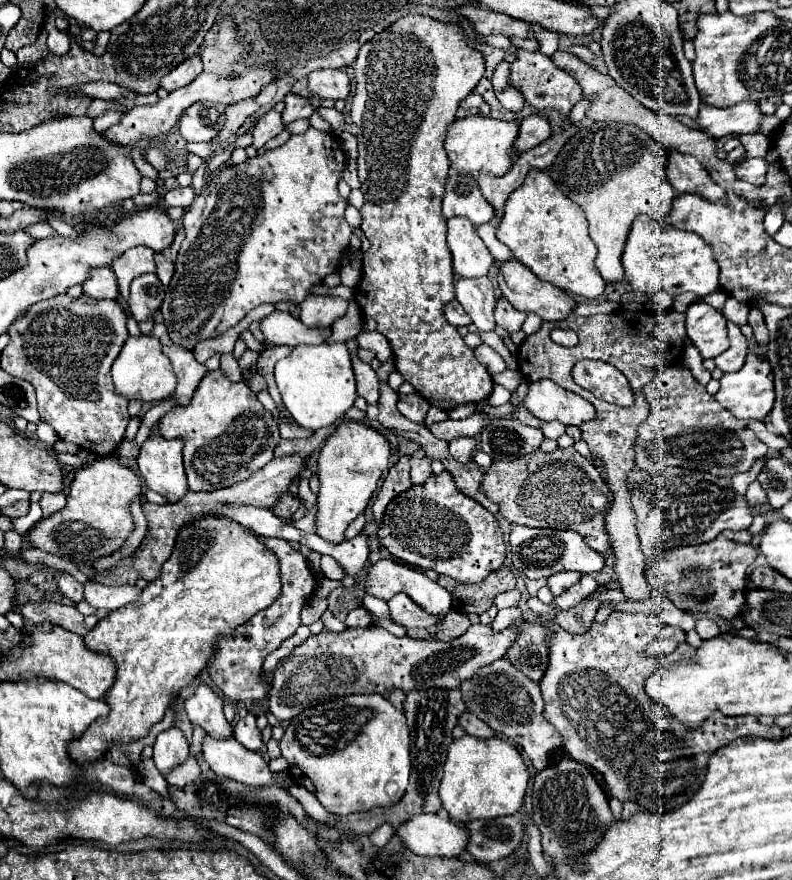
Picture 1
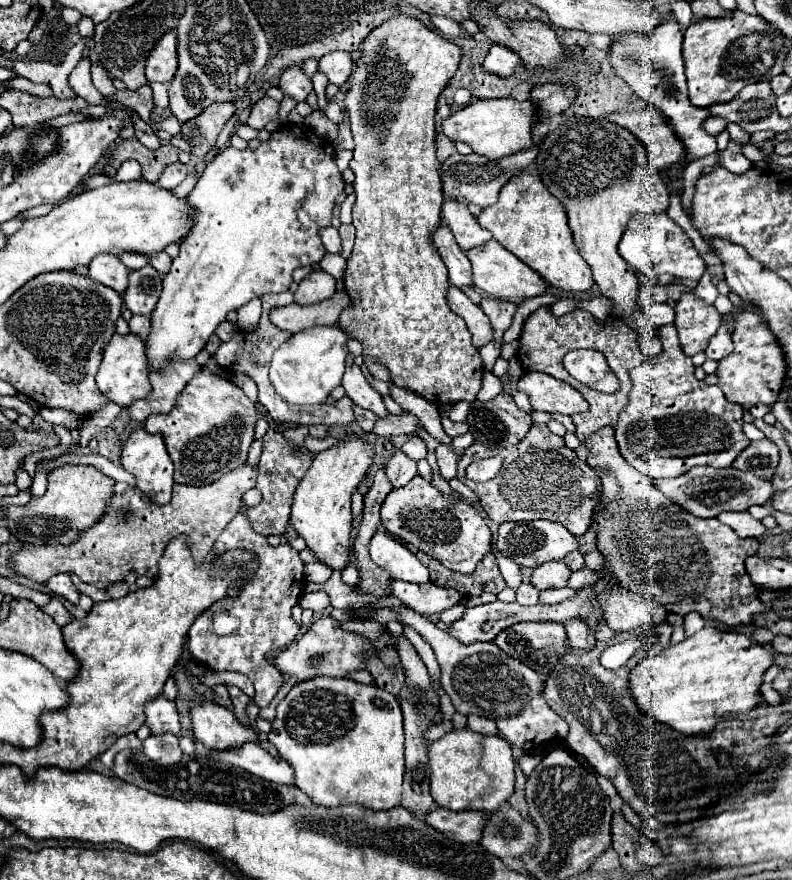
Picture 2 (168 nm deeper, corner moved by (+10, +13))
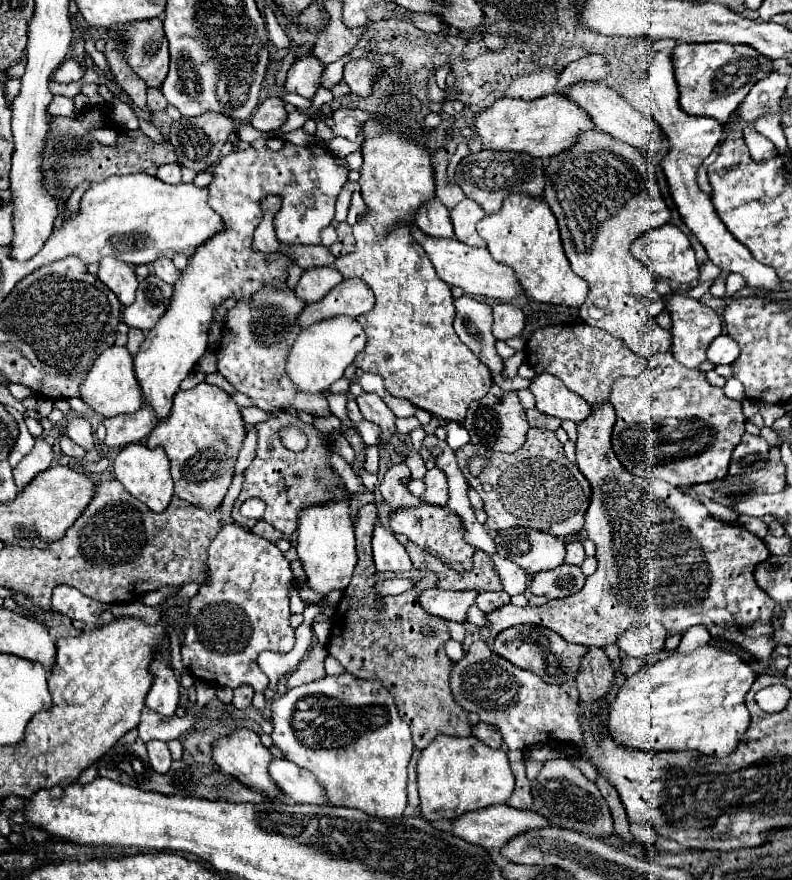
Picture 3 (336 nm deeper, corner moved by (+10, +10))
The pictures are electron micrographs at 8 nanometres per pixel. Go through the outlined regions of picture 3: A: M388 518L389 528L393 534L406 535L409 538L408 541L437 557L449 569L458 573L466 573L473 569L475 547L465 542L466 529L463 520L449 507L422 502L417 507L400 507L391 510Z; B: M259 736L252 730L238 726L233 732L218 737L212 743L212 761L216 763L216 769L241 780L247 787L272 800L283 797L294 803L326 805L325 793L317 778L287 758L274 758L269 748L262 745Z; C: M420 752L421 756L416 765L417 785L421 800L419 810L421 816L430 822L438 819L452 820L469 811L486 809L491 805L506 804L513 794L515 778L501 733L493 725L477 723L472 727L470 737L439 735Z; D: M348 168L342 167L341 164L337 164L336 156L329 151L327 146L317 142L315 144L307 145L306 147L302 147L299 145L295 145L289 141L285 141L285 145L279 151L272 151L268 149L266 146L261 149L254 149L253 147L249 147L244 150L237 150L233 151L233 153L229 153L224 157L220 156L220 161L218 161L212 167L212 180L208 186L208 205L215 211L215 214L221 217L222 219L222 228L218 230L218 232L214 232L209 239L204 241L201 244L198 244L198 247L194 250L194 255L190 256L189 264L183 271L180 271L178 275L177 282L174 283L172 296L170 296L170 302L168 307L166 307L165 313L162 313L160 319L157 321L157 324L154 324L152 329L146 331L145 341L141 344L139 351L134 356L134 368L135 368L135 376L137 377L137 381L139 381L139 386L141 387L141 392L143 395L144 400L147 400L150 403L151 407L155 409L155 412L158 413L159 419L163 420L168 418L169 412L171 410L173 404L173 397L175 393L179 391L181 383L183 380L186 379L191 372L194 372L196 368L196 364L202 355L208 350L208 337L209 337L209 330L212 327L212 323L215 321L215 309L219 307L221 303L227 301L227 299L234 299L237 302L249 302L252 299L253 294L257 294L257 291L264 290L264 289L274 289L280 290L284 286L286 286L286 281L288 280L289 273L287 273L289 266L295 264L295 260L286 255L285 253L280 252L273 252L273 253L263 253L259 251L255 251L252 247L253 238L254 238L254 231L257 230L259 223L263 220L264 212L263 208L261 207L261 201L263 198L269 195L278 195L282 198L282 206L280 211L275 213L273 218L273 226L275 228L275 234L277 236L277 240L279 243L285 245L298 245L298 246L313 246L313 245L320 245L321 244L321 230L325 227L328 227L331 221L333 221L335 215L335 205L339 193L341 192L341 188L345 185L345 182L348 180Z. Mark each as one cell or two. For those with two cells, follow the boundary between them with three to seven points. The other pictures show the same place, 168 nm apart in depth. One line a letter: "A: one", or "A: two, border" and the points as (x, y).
A: one
B: two, border (274, 758), (268, 763), (267, 770), (270, 779), (280, 790), (282, 796)
C: two, border (472, 736), (474, 735), (493, 748), (503, 747)
D: one

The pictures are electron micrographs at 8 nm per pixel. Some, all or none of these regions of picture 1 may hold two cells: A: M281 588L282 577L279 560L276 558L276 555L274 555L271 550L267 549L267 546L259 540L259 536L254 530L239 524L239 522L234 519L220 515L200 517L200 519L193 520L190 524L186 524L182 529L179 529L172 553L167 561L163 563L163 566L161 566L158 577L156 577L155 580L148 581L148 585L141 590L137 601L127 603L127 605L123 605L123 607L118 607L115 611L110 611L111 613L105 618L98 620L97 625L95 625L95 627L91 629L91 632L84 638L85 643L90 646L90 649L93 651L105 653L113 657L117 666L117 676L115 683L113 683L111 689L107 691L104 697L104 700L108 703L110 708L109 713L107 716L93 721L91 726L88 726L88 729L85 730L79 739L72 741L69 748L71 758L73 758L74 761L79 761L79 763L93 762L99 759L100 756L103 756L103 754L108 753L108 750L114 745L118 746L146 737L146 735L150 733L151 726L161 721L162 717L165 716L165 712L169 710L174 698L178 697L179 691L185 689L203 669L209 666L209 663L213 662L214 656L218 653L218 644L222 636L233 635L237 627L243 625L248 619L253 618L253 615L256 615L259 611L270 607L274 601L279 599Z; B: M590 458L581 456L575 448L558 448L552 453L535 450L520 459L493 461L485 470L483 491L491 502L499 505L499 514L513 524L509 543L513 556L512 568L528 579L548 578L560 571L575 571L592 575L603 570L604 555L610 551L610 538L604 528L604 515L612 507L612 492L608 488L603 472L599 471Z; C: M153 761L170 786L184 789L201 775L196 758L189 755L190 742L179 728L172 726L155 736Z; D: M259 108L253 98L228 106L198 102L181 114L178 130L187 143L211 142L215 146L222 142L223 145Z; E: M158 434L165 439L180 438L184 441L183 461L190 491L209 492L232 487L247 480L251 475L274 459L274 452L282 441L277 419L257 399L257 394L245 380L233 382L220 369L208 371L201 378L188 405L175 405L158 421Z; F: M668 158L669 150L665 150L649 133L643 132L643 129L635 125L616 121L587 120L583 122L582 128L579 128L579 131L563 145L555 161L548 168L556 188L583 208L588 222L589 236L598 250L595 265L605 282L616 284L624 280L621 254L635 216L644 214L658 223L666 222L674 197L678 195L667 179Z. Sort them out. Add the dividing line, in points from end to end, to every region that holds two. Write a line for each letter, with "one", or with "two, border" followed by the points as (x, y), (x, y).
A: one
B: two, border (513, 525), (516, 523), (535, 527), (575, 530), (592, 548), (604, 554)
C: two, border (190, 756), (176, 765), (166, 776)
D: two, border (226, 106), (223, 114), (223, 124), (219, 129), (218, 135), (211, 142)
E: one
F: one

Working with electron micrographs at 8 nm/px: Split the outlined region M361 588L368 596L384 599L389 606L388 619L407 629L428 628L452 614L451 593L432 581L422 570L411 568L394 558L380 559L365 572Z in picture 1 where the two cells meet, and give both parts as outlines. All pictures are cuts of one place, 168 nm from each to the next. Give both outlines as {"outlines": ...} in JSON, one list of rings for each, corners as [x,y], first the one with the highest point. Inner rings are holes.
{"outlines":[[[[382,558],[373,564],[365,572],[361,588],[368,596],[384,599],[385,602],[389,601],[397,593],[407,594],[423,611],[437,617],[438,622],[443,621],[445,617],[448,617],[454,611],[451,593],[447,589],[441,587],[437,581],[429,579],[422,570],[411,568],[403,564],[403,562],[394,560],[394,558]]],[[[397,593],[386,603],[389,606],[388,619],[407,629],[428,628],[438,624],[437,617],[423,611],[407,594]]]]}

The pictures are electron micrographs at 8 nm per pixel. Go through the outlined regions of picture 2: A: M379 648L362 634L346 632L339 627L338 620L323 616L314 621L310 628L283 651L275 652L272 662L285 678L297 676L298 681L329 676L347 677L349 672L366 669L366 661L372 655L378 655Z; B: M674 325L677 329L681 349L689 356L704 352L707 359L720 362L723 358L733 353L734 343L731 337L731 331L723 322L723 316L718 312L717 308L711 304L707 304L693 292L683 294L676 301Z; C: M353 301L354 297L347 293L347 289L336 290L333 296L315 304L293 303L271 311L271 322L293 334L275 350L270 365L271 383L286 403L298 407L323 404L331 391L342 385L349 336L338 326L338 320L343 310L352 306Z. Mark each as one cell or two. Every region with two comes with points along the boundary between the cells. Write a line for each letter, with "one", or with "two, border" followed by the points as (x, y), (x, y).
A: one
B: two, border (722, 321), (708, 339), (704, 351)
C: two, border (337, 325), (313, 325), (293, 334)

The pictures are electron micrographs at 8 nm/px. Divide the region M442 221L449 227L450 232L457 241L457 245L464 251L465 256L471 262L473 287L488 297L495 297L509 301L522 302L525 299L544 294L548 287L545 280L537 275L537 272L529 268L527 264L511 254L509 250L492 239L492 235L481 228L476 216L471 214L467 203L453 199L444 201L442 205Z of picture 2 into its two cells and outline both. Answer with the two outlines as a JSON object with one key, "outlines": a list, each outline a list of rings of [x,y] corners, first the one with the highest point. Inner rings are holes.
{"outlines":[[[[453,199],[444,201],[442,221],[449,227],[457,241],[457,245],[464,252],[482,246],[482,244],[492,239],[492,235],[488,230],[481,228],[477,217],[471,214],[467,203],[462,204]]],[[[490,239],[482,246],[471,248],[464,253],[471,262],[473,287],[488,297],[522,302],[544,294],[544,290],[548,287],[537,272],[503,248],[495,239]]]]}

